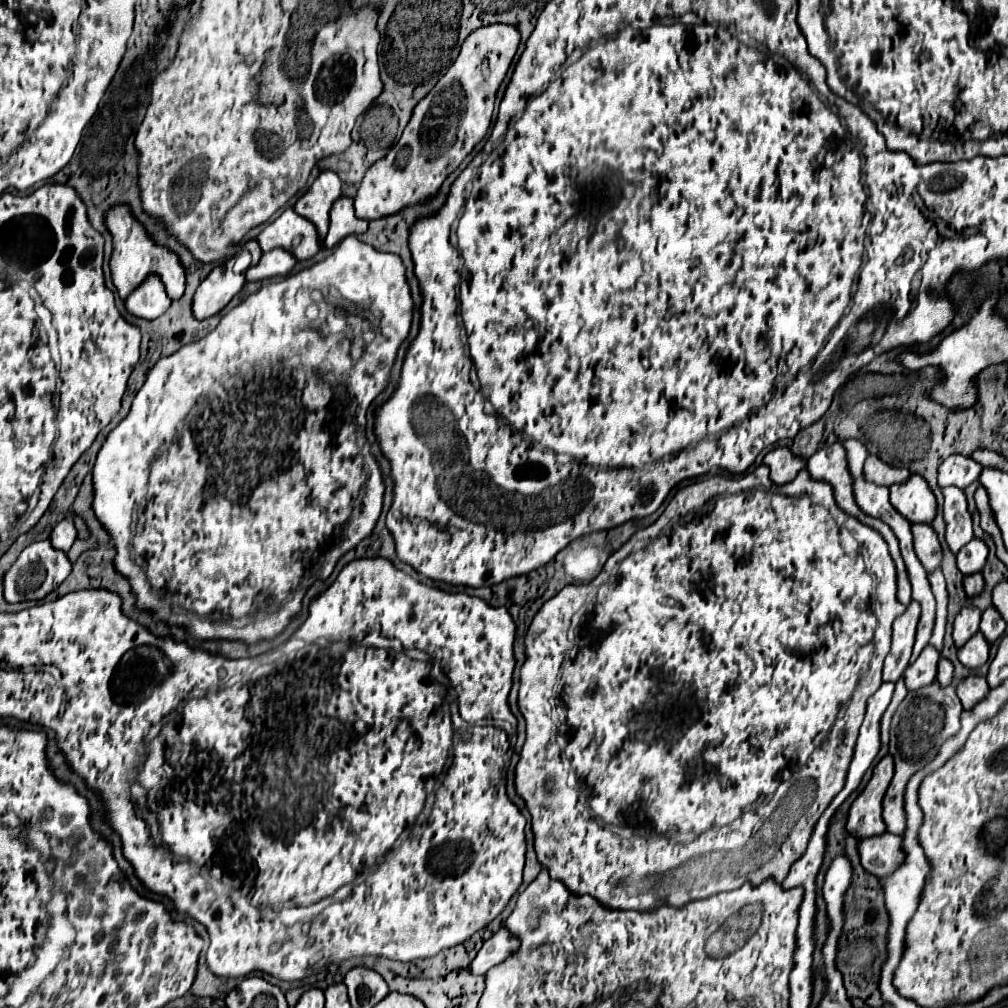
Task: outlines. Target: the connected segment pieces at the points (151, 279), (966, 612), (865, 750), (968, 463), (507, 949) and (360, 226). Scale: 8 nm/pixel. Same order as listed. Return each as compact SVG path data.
M152 273L146 277L144 283L140 283L134 289L134 293L128 295L126 309L136 317L152 321L152 319L160 317L162 313L166 313L170 303L172 303L172 299L166 295L162 279L156 273Z
M966 607L958 613L958 617L954 619L954 643L958 649L980 631L980 619L982 611L978 607Z
M874 725L874 729L860 727L860 737L858 737L858 743L854 749L854 759L850 763L848 773L858 773L858 777L864 777L864 773L870 769L872 761L876 759L880 747L882 747L882 743L880 743L878 725Z
M950 455L938 469L938 485L942 485L942 487L958 485L964 489L970 483L978 481L982 469L984 467L978 461L974 461L972 457Z
M502 927L488 941L484 941L482 949L470 963L470 971L474 975L484 975L490 967L502 963L508 957L508 953L514 953L514 949L518 949L518 941L510 937L510 933Z
M340 195L332 209L330 209L330 229L328 235L324 239L324 247L332 249L336 247L344 237L348 235L362 235L368 229L368 221L366 219L358 219L354 215L354 207L352 207L352 199L346 195Z

